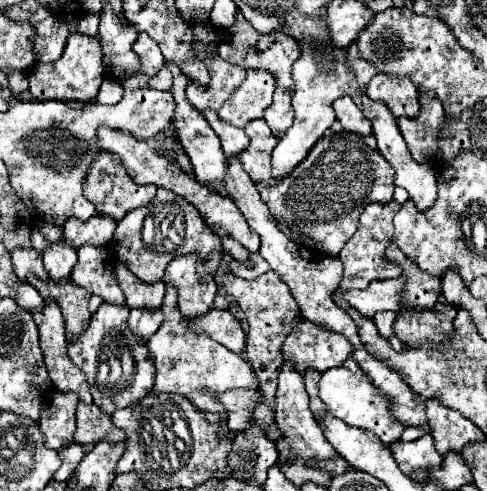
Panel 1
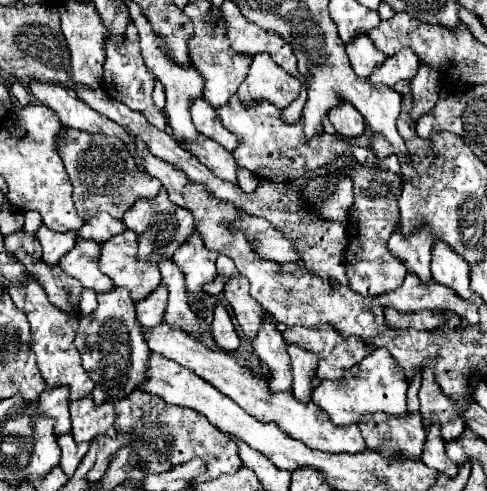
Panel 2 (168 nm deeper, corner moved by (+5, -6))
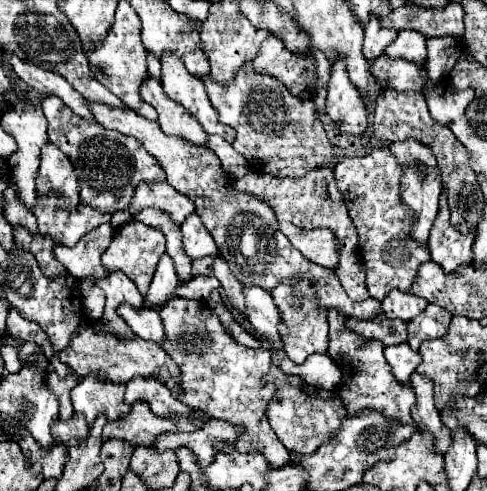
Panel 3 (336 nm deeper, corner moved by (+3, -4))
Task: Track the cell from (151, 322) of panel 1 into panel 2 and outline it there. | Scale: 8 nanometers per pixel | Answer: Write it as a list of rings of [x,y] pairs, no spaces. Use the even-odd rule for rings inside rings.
[[[160,286],[146,296],[146,300],[136,302],[136,318],[144,328],[154,328],[162,322],[162,312],[166,310],[166,286]]]

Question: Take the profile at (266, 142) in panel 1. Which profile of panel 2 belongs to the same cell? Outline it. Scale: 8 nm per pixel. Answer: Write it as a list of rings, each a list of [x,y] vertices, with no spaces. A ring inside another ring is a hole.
[[[234,94],[230,98],[230,104],[224,104],[216,112],[220,122],[240,140],[238,148],[232,152],[236,162],[248,168],[258,178],[266,178],[272,182],[288,182],[288,178],[296,180],[306,172],[314,172],[326,164],[332,164],[348,150],[348,144],[344,140],[326,132],[312,136],[310,140],[302,140],[302,120],[294,124],[282,124],[280,108],[266,100],[258,100],[258,104],[246,108],[246,104],[238,100],[238,94]]]

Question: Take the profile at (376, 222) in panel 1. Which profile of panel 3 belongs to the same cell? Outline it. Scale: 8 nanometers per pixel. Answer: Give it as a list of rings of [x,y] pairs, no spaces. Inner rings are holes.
[[[386,146],[366,156],[344,158],[334,168],[334,178],[358,230],[358,254],[366,266],[366,288],[376,300],[382,300],[394,288],[406,292],[418,266],[430,260],[428,248],[408,242],[408,234],[404,234],[404,206],[400,206],[398,196],[402,176],[404,166]]]

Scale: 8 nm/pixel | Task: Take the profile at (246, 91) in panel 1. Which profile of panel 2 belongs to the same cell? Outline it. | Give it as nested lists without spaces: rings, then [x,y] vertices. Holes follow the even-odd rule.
[[[262,52],[254,56],[248,76],[238,88],[238,94],[246,104],[262,98],[276,104],[278,108],[286,108],[298,98],[300,88],[302,82],[296,76],[286,74],[286,70],[282,70],[270,56],[266,56],[266,52]]]

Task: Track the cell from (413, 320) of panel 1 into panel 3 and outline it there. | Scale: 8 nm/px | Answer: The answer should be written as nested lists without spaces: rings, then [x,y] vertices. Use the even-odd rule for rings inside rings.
[[[392,290],[384,300],[382,300],[382,310],[388,318],[400,318],[404,322],[416,318],[418,314],[424,312],[424,308],[428,306],[428,302],[424,302],[424,298],[416,298],[408,292],[400,292],[400,290]]]

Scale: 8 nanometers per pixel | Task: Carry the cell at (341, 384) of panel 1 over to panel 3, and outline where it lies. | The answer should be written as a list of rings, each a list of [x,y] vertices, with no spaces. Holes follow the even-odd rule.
[[[404,342],[404,344],[384,348],[384,356],[386,356],[386,362],[392,368],[396,382],[410,386],[410,376],[416,370],[416,366],[420,364],[420,354],[412,352],[410,346]]]

